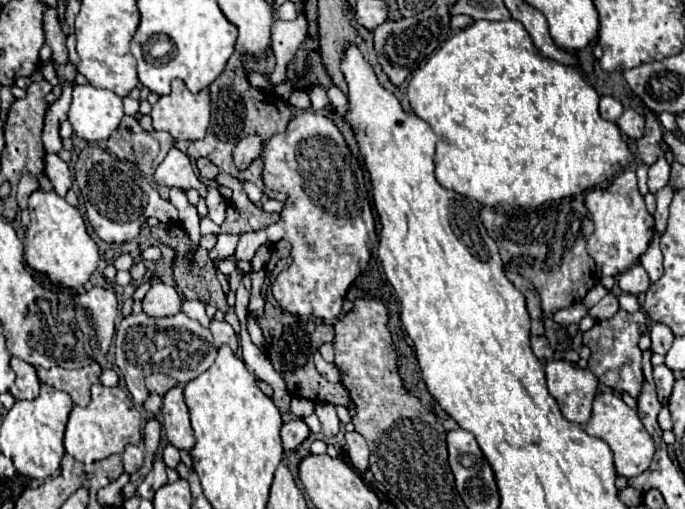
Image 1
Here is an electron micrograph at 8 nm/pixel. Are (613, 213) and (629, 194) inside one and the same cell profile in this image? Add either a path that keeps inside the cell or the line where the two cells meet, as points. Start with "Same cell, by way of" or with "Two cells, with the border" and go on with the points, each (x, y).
Same cell, by way of (622, 205)

